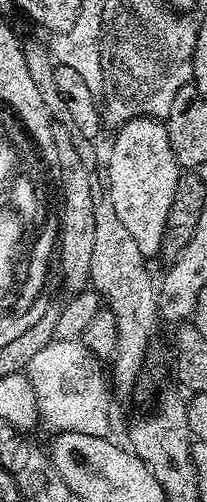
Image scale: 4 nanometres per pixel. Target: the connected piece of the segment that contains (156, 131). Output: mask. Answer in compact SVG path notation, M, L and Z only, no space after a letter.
M137 116L120 125L113 149L109 152L109 192L107 199L115 204L120 221L139 242L146 257L156 257L165 241L168 214L175 199L183 169L178 164L169 141L169 129L160 119Z

